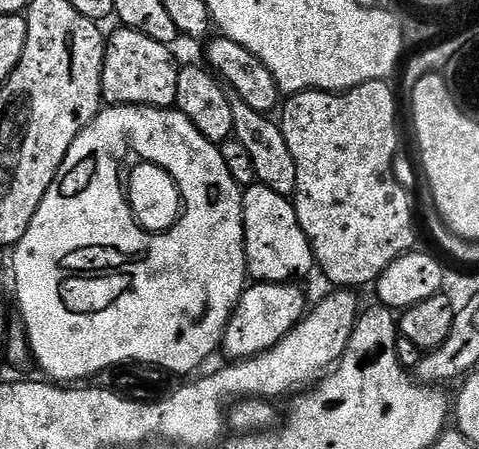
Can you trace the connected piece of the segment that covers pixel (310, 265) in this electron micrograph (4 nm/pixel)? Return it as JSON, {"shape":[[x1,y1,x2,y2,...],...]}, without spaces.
{"shape":[[252,185,243,191,243,244,245,245,245,257,247,258,247,274,252,280,261,283,290,283,292,281,303,281,307,274,312,270,316,270,317,264,315,255,311,251,311,242,305,237,305,233,301,229,301,225,297,221,297,213,295,212,295,204,288,196,273,193,273,189,262,185]]}

